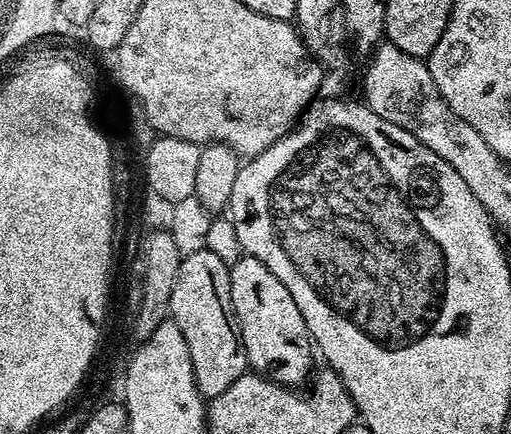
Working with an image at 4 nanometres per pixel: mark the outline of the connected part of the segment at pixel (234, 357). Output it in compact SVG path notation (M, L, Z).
M203 248L184 256L183 262L179 264L177 283L173 283L169 317L181 335L185 335L195 382L199 394L205 399L221 395L225 387L229 387L249 369L243 340L239 338L235 324L235 311L231 308L230 278L229 266L217 259L213 251Z

